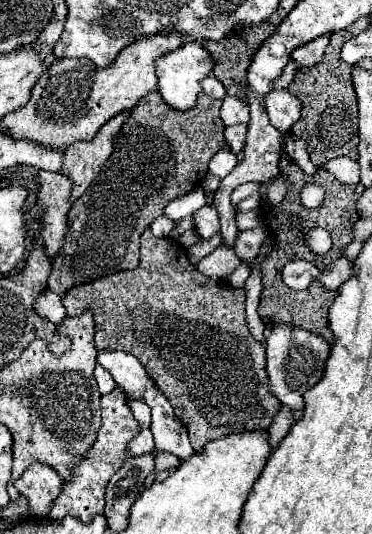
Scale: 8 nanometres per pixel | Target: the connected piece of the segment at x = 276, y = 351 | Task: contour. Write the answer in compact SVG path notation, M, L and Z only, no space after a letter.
M275 324L265 332L267 338L267 374L271 382L273 394L279 398L281 404L289 406L291 410L303 410L303 394L313 388L325 372L325 362L329 358L331 344L303 328L293 328L289 324Z

